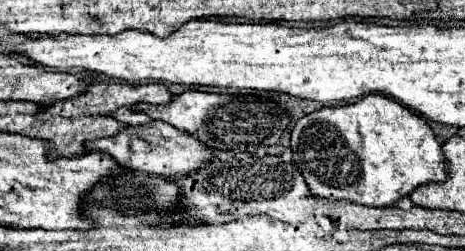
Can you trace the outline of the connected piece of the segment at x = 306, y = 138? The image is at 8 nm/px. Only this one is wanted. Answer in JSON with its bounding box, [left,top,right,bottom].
[290,94,446,208]

